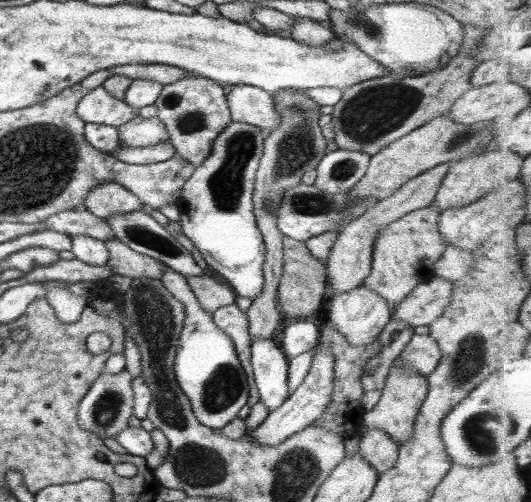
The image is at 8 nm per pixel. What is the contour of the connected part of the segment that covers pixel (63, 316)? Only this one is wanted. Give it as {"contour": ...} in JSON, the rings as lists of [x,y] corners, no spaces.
{"contour":[[[47,281],[42,282],[42,284],[47,290],[45,299],[51,304],[61,323],[75,323],[80,318],[85,306],[87,306],[88,298],[83,295],[81,297],[73,295],[62,285],[62,282]]]}

